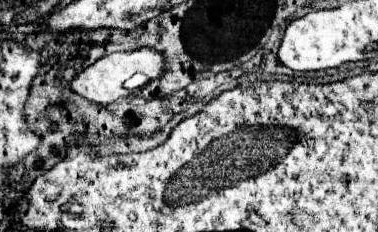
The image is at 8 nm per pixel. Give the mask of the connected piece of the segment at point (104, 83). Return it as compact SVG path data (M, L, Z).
M141 47L135 51L125 51L125 53L111 53L101 57L99 61L95 61L93 65L89 65L85 71L81 71L81 75L77 75L77 79L73 79L73 89L77 89L77 93L89 101L95 101L99 105L109 105L117 99L129 97L131 89L125 89L123 83L133 75L133 73L145 73L151 79L161 79L163 73L167 71L167 61L165 55L161 51L155 51L153 47Z

